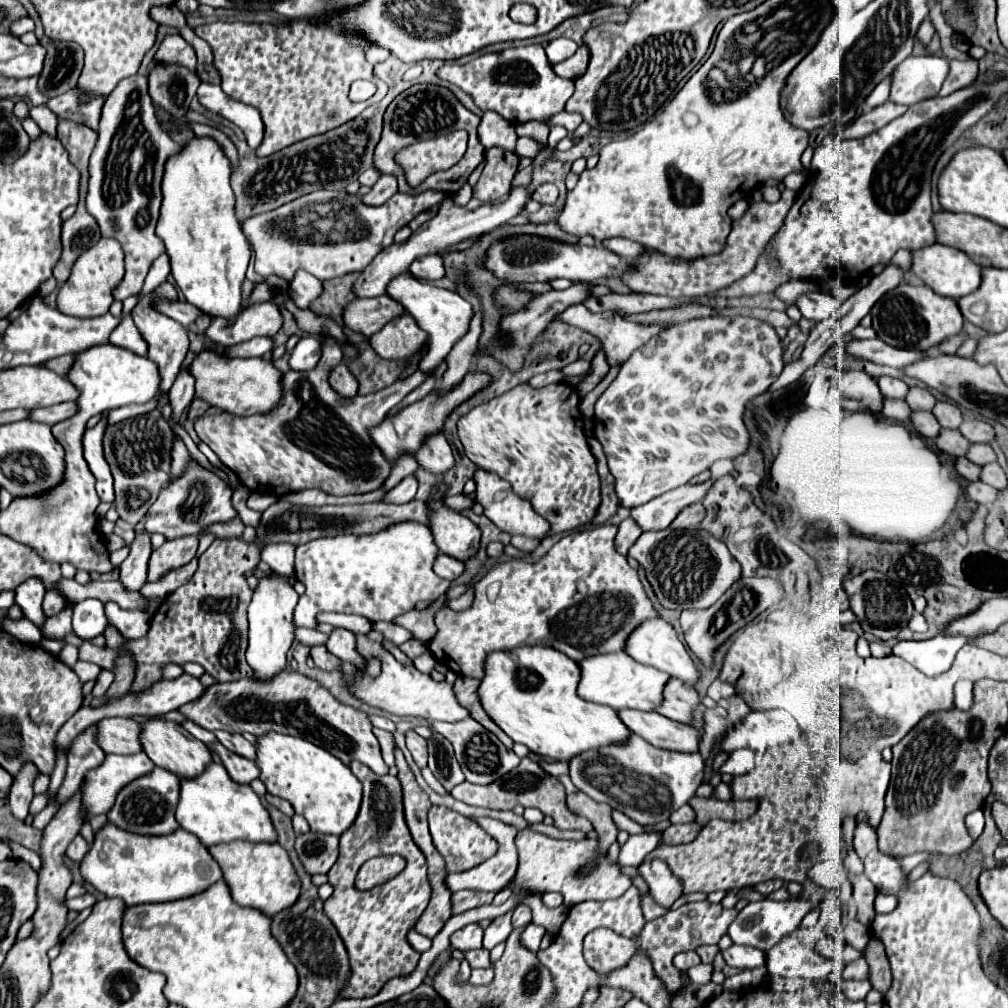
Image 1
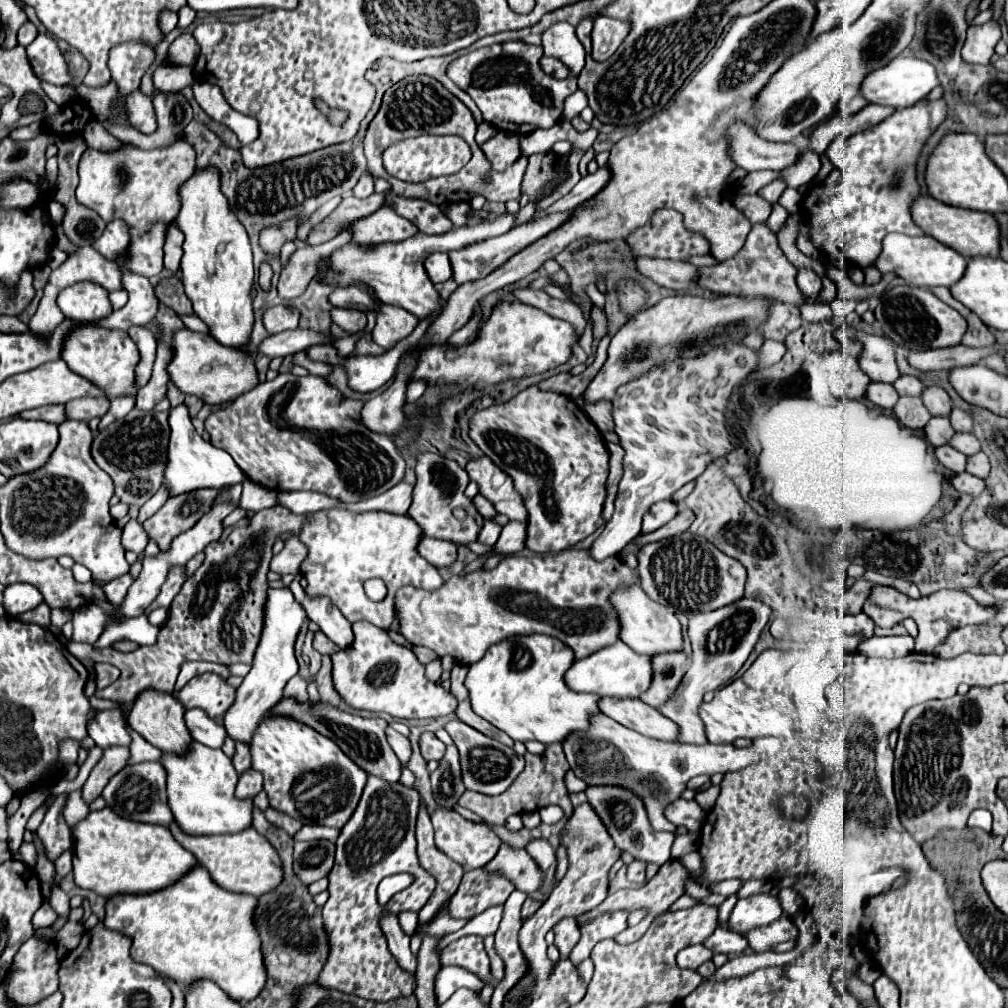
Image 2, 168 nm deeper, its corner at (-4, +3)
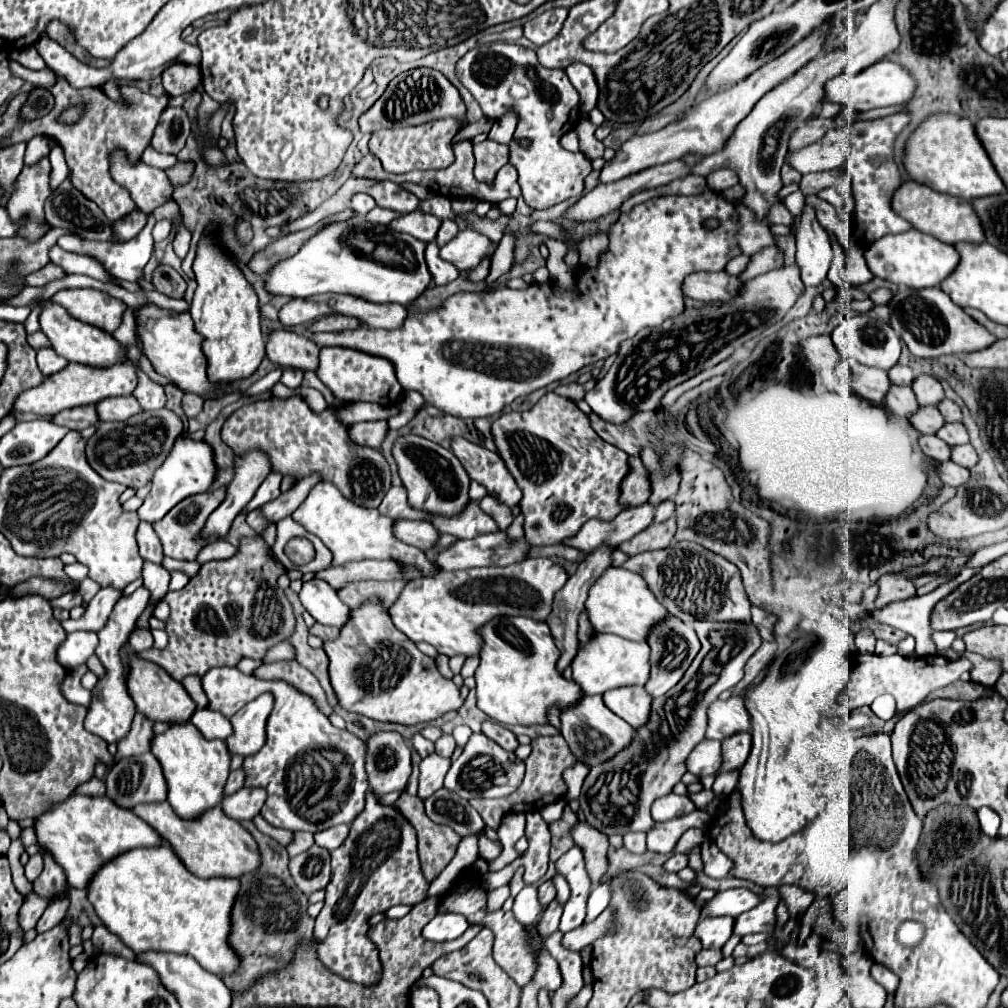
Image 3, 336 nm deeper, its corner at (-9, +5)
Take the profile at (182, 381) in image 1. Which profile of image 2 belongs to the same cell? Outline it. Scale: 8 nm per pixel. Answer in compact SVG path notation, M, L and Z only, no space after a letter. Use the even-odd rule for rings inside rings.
M184 404L170 410L170 428L172 428L172 434L170 434L170 444L168 444L168 464L166 464L166 472L162 480L162 486L168 490L170 498L184 492L200 490L200 488L224 488L224 486L242 482L246 478L230 454L208 444L194 430L188 416L188 408Z

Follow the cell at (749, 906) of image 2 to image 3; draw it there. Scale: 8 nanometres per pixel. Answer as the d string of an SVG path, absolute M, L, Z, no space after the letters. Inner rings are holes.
M729 888L725 892L719 892L713 900L709 900L707 908L701 912L703 916L731 916L737 918L743 912L753 910L759 906L761 898L751 892L749 888Z

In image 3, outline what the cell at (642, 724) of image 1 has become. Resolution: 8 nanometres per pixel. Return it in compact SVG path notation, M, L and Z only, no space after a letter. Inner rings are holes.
M625 686L619 690L609 690L603 694L605 706L629 722L633 728L641 728L649 720L651 712L651 696L645 692L643 686Z

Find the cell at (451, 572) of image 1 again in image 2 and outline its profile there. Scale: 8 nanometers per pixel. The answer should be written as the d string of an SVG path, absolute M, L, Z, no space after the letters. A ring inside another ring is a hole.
M422 536L422 540L418 542L418 554L434 566L450 566L456 560L456 544L448 540Z

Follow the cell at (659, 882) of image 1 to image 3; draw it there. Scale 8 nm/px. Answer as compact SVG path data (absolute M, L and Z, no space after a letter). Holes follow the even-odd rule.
M697 620L695 632L701 640L701 650L687 668L685 676L671 692L663 698L653 700L651 718L649 722L637 730L637 740L623 750L623 754L611 758L611 762L603 762L593 766L587 774L583 788L581 788L581 812L589 824L605 834L621 834L627 832L649 832L657 824L651 818L651 804L673 792L673 786L685 774L685 758L689 752L699 744L705 736L707 728L707 706L725 690L733 688L743 678L743 668L749 656L761 646L759 628L753 622L711 622L711 620ZM709 632L731 632L735 634L735 654L723 664L721 672L717 674L715 684L711 686L693 686L697 672L701 670L703 658L713 650L709 642Z

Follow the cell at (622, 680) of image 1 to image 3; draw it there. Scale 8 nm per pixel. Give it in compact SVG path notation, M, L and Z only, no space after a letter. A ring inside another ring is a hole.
M595 634L573 660L573 680L585 694L603 694L621 686L643 686L649 680L649 646L615 634Z

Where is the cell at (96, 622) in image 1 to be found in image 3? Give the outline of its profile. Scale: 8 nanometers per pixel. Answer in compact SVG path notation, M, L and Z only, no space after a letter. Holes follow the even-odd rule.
M77 630L67 634L67 640L59 648L59 662L67 666L67 670L75 670L77 666L85 664L89 656L95 654L97 646L97 632L91 630Z

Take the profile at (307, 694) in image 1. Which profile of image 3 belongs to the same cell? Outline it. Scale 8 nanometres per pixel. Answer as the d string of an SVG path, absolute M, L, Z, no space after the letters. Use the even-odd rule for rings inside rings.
M379 730L365 740L365 748L371 790L379 796L403 790L411 776L411 750L403 736L395 730Z

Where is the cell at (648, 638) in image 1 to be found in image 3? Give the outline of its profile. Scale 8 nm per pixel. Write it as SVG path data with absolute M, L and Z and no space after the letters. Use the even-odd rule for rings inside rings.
M625 568L607 570L591 586L585 608L597 632L617 634L621 638L635 640L635 642L647 642L651 630L671 616L669 610L655 598L655 594L651 594L647 582L639 574Z

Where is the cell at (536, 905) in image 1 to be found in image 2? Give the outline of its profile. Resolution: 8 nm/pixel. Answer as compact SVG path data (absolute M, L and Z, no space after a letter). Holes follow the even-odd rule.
M566 918L564 922L556 924L554 926L554 934L556 934L554 946L560 950L560 958L566 960L570 956L574 944L578 944L578 940L580 940L580 930L576 926L576 920L574 918L572 920Z

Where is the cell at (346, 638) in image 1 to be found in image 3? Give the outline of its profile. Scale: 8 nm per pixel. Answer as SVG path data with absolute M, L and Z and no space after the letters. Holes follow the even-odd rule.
M311 578L303 584L299 592L305 610L323 626L343 628L349 620L349 608L339 600L337 592L323 580Z

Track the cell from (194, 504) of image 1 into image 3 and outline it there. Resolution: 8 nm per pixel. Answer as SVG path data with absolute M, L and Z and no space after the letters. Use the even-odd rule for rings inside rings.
M219 488L219 490L211 490L207 494L195 494L191 498L185 498L183 502L179 502L179 506L173 506L159 522L153 524L153 530L157 532L157 536L163 544L165 556L171 556L177 560L195 560L195 556L199 552L199 544L193 538L203 528L207 516L221 504L223 494L225 494L225 488Z

